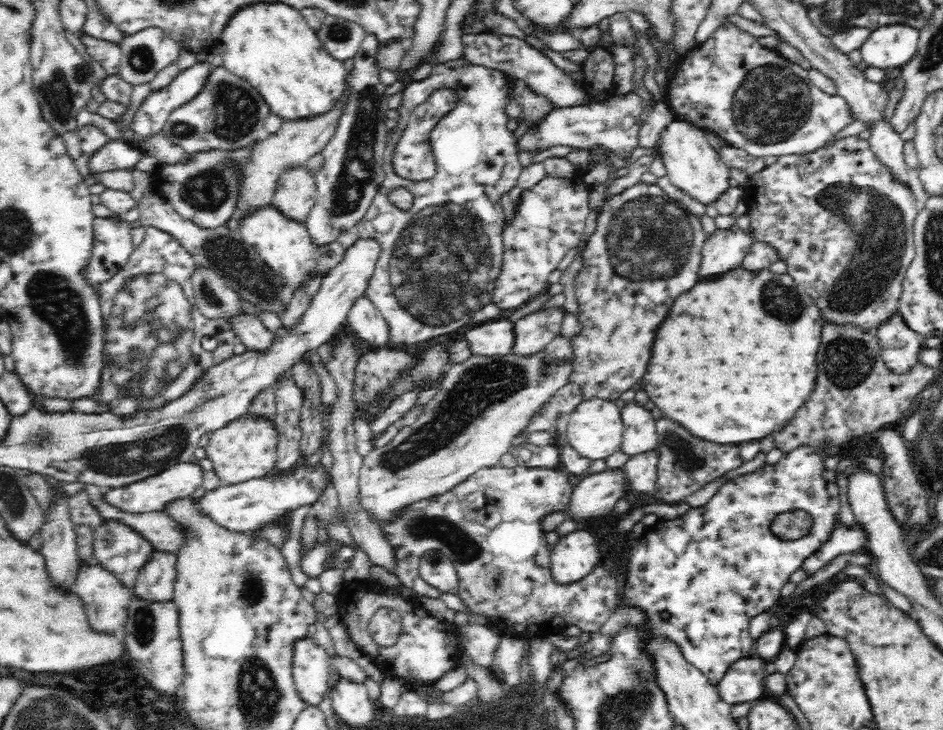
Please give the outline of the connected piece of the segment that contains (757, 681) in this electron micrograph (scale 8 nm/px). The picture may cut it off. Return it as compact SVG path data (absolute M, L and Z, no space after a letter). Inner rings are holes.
M744 657L729 665L717 685L720 698L727 704L757 701L764 694L766 661Z

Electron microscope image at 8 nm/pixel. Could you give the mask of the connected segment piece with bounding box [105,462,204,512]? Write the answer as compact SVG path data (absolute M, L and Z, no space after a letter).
M194 462L174 463L174 466L169 466L166 470L159 471L158 474L150 475L148 478L143 478L125 487L109 488L105 494L105 500L126 512L162 511L166 502L170 502L174 498L193 495L196 488L202 484L202 480L204 480L202 466L198 466Z

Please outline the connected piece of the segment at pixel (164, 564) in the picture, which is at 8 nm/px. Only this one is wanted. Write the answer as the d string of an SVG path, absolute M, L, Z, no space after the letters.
M154 551L132 588L133 595L152 602L173 600L176 560L176 553Z

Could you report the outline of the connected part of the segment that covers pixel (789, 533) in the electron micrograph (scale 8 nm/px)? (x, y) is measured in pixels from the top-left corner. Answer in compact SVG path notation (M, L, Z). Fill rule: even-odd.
M790 510L782 514L776 514L767 530L769 535L778 537L784 542L804 540L804 536L810 534L813 527L813 518L804 510Z

